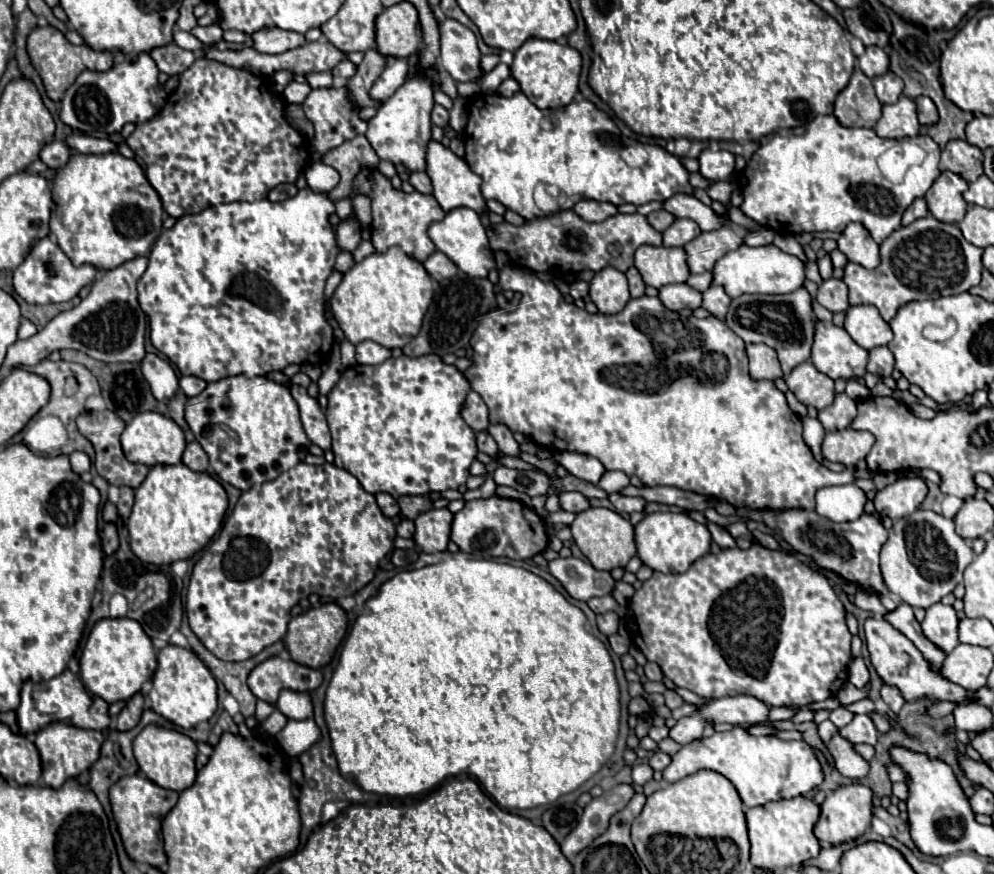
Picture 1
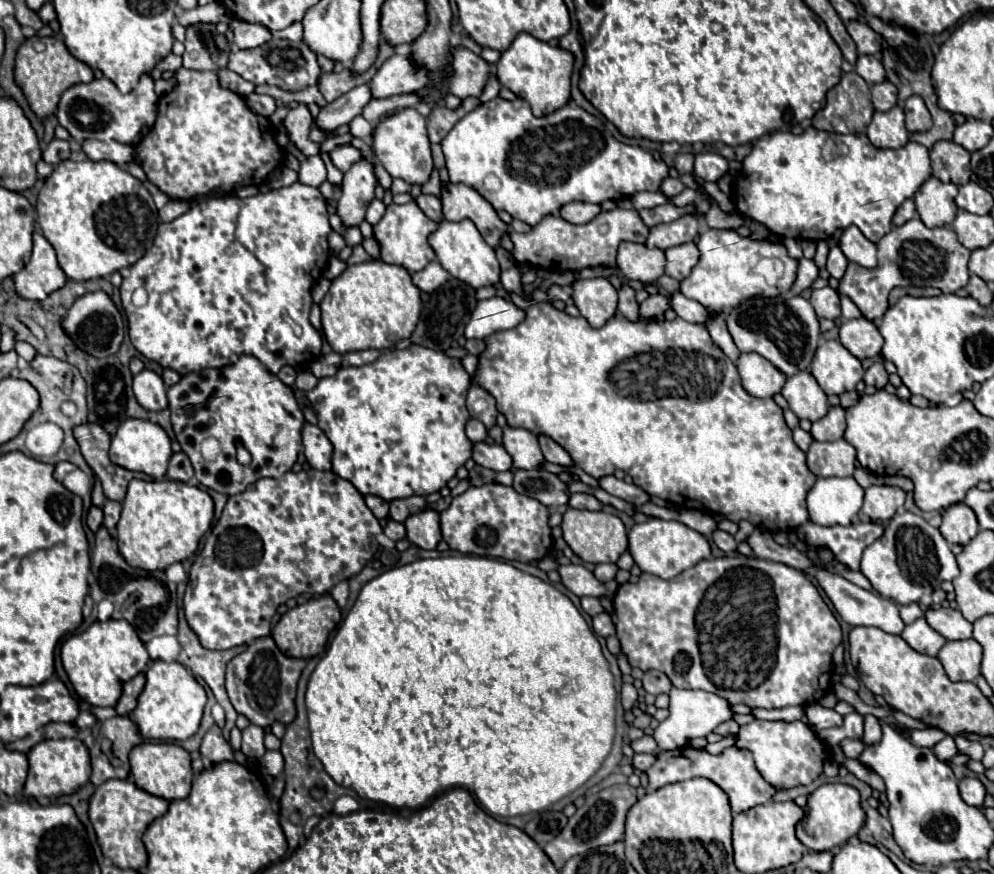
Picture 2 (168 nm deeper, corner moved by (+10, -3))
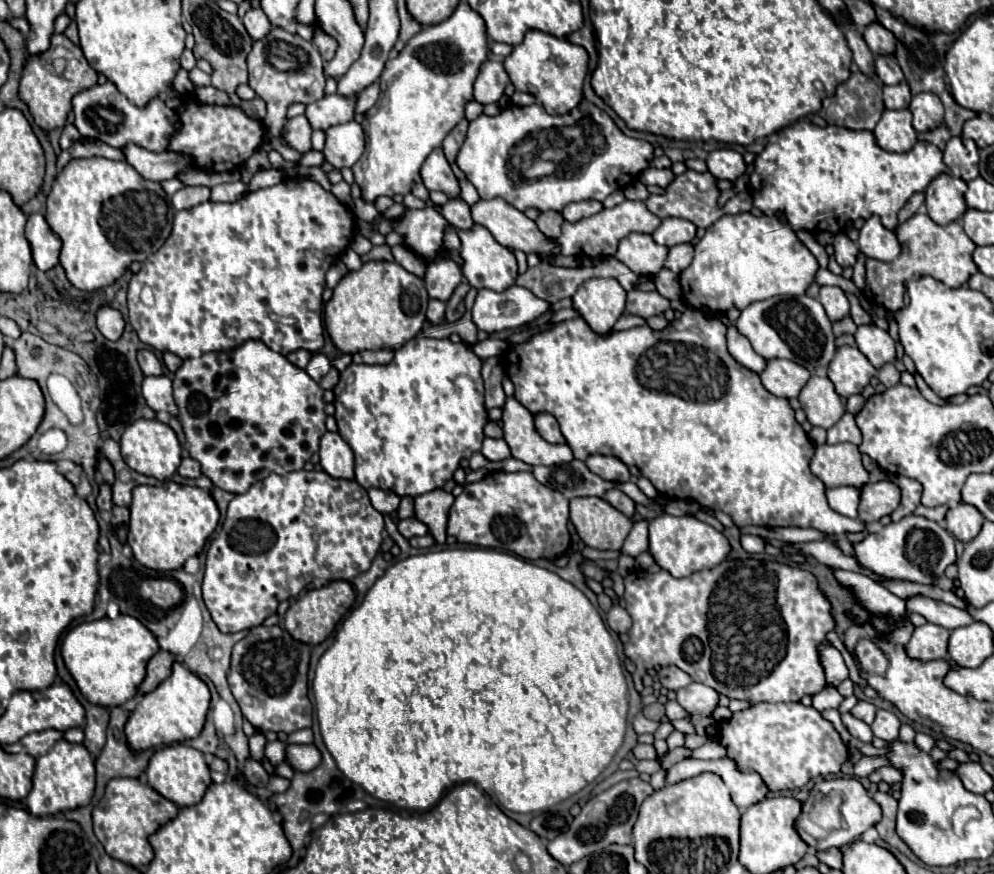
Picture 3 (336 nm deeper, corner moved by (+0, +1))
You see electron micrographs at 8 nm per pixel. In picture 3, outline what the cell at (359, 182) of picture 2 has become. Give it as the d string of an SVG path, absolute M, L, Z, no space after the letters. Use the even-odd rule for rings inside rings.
M462 2L462 18L458 18L458 6L452 16L434 26L422 26L420 34L410 38L404 50L386 64L380 84L382 84L382 100L366 112L362 120L362 128L366 134L366 150L362 158L352 166L354 182L362 190L362 198L366 202L376 202L380 196L394 196L394 194L408 194L414 182L420 182L420 166L424 164L426 156L436 148L442 146L446 132L454 128L464 118L464 104L472 100L472 84L478 76L480 64L488 58L486 48L486 26L482 16L478 16L468 2Z

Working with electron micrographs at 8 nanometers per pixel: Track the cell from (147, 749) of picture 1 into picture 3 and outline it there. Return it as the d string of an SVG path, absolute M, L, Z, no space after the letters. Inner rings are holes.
M170 744L170 746L158 748L148 762L146 776L148 776L148 784L156 792L160 792L164 798L172 800L178 806L192 806L196 802L200 802L206 788L212 784L204 754L198 752L196 748L190 748L184 744Z

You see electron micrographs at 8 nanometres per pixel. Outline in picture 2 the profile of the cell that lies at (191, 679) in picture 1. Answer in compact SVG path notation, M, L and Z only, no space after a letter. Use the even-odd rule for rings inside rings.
M156 660L146 670L146 686L138 698L138 706L130 714L140 728L140 736L146 740L186 740L196 734L202 710L206 704L206 692L196 678L178 662Z

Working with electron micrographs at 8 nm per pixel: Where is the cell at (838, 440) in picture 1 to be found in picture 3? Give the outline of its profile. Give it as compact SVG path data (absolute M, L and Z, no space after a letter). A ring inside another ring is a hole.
M822 444L810 460L810 470L826 488L834 486L864 486L868 484L868 472L862 466L862 454L856 444Z

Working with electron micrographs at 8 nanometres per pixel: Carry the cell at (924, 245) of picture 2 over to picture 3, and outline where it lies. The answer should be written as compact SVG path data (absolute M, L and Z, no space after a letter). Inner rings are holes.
M918 212L898 226L896 238L902 244L902 252L896 262L870 262L870 258L866 258L864 296L878 306L884 306L888 312L896 312L904 306L904 282L916 274L928 274L950 288L960 288L972 274L978 272L978 266L972 260L976 244L966 236L960 222L940 226L932 218L928 218L928 214Z

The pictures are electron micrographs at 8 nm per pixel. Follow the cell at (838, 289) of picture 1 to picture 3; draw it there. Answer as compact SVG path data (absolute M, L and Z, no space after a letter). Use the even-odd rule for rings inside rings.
M822 286L818 300L822 302L822 306L832 322L850 314L850 302L848 302L846 294L836 286Z

